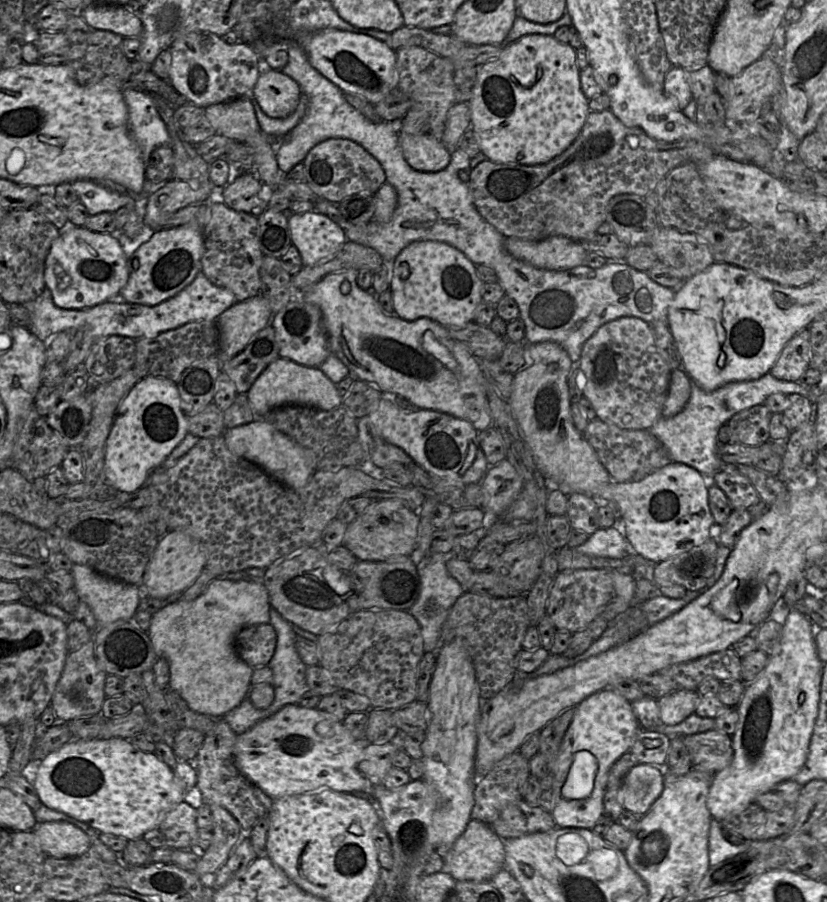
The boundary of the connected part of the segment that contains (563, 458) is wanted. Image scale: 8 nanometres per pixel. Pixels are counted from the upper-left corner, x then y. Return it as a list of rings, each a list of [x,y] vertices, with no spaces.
[[[552,341],[528,344],[524,358],[525,365],[514,374],[512,393],[507,402],[519,426],[522,438],[533,455],[537,468],[548,478],[547,491],[549,493],[550,489],[558,489],[568,496],[572,493],[590,495],[598,487],[611,482],[611,476],[583,433],[574,426],[568,389],[568,376],[573,362],[566,350]]]

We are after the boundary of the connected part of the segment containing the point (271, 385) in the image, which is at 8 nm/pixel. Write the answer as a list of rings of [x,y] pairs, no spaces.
[[[280,357],[264,369],[246,396],[257,418],[262,418],[272,409],[286,404],[306,405],[325,411],[342,405],[342,397],[338,393],[336,384],[318,367],[301,365]]]

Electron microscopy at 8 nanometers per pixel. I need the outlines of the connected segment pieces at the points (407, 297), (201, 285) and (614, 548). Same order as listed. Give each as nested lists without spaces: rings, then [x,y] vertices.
[[[417,240],[396,256],[389,289],[398,317],[407,321],[426,317],[445,327],[462,327],[473,322],[476,307],[482,302],[483,284],[476,265],[461,251],[445,242]]]
[[[200,271],[195,279],[179,293],[154,306],[126,303],[118,296],[89,308],[80,310],[63,309],[54,304],[51,292],[46,287],[35,300],[27,301],[22,305],[30,313],[31,324],[29,330],[40,340],[47,343],[59,332],[75,332],[77,329],[88,329],[94,341],[111,335],[125,336],[135,341],[151,339],[160,333],[176,329],[190,322],[216,322],[224,311],[236,303],[236,297],[232,292],[212,284]]]
[[[623,519],[615,520],[610,528],[598,528],[582,545],[573,549],[586,555],[616,559],[637,553],[625,537]]]

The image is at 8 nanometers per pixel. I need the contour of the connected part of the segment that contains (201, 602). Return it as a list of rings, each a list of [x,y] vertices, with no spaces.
[[[216,578],[198,598],[191,601],[179,599],[152,614],[147,634],[156,655],[169,663],[168,687],[176,691],[193,711],[223,718],[247,696],[254,670],[238,656],[235,638],[247,626],[269,623],[269,610],[269,594],[263,582]]]

